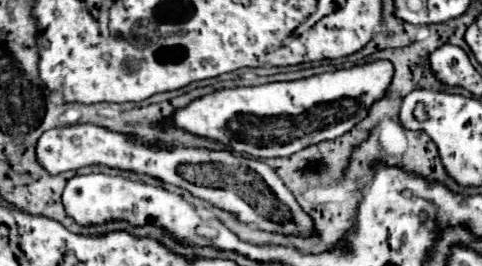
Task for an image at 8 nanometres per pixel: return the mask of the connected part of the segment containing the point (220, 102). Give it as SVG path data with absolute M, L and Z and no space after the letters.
M370 61L364 65L354 65L350 69L338 69L332 73L320 73L296 81L276 81L258 87L234 87L234 89L218 89L210 95L198 97L188 105L176 109L168 123L208 141L216 141L230 151L242 151L252 157L282 157L296 153L308 145L316 145L326 139L336 139L350 131L356 123L360 123L372 103L382 97L384 89L390 87L394 75L394 67L390 61Z

